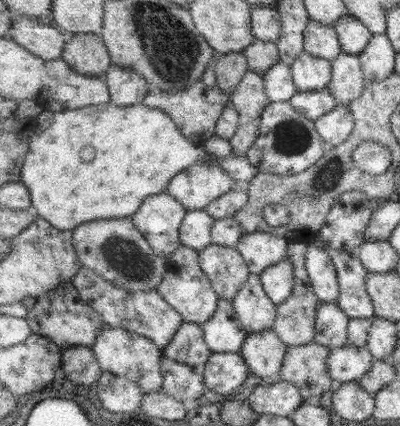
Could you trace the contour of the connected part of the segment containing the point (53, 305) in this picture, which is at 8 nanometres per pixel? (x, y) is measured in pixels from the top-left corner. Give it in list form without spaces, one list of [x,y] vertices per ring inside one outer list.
[[[72,281],[62,282],[54,291],[39,297],[28,311],[26,319],[33,333],[48,336],[65,350],[75,346],[92,347],[98,339],[99,331],[105,326],[102,316],[82,299]]]

